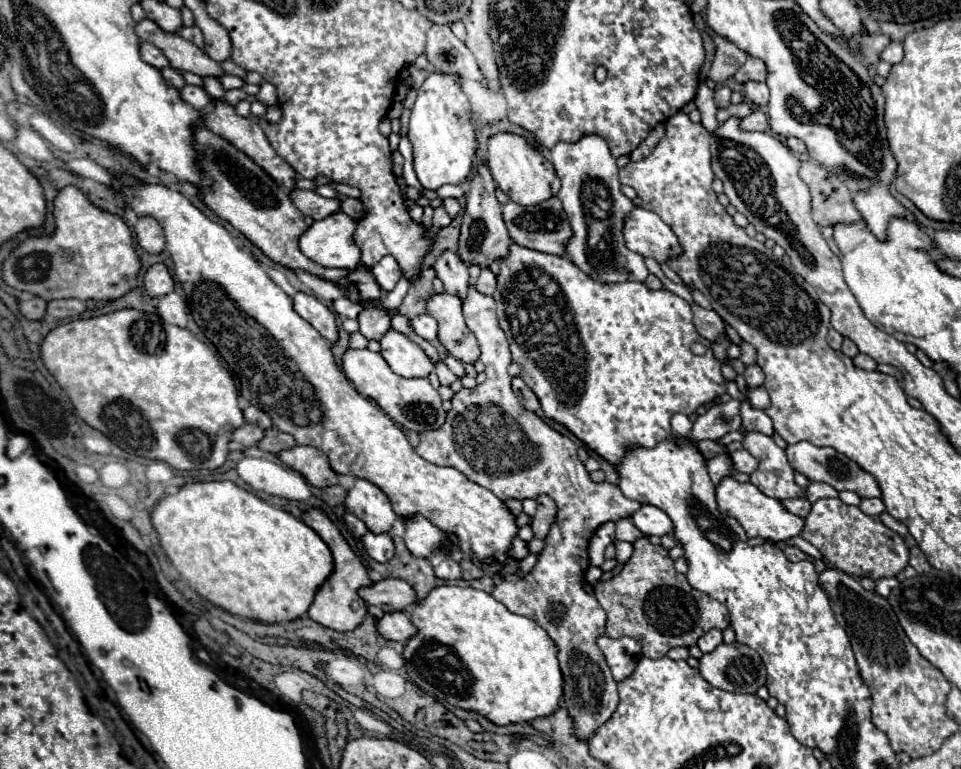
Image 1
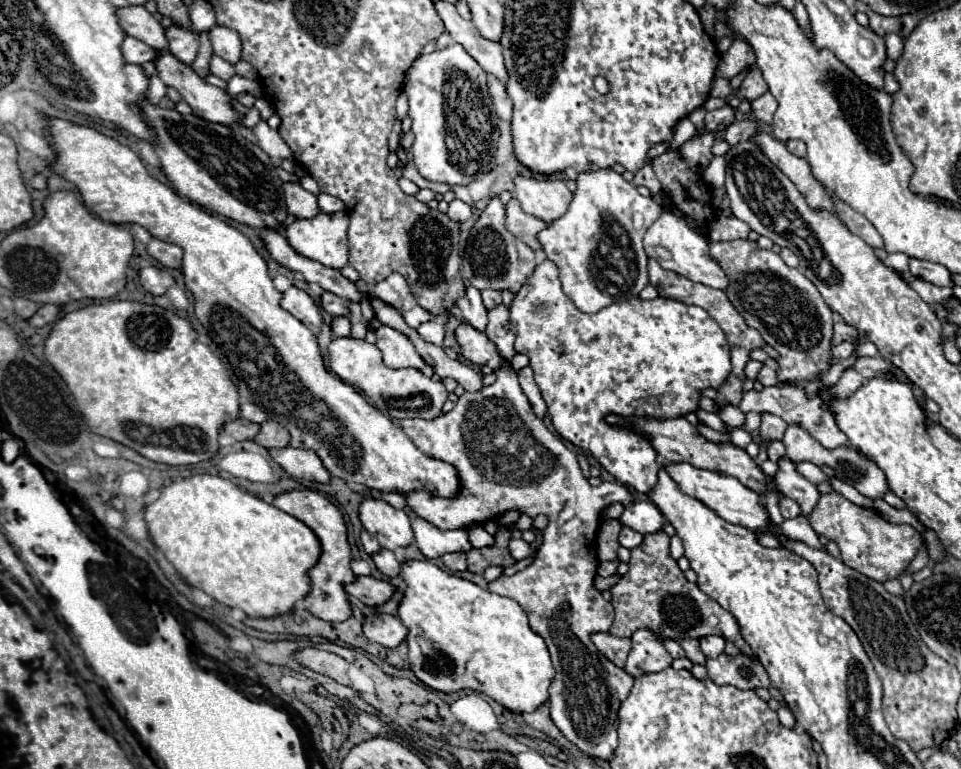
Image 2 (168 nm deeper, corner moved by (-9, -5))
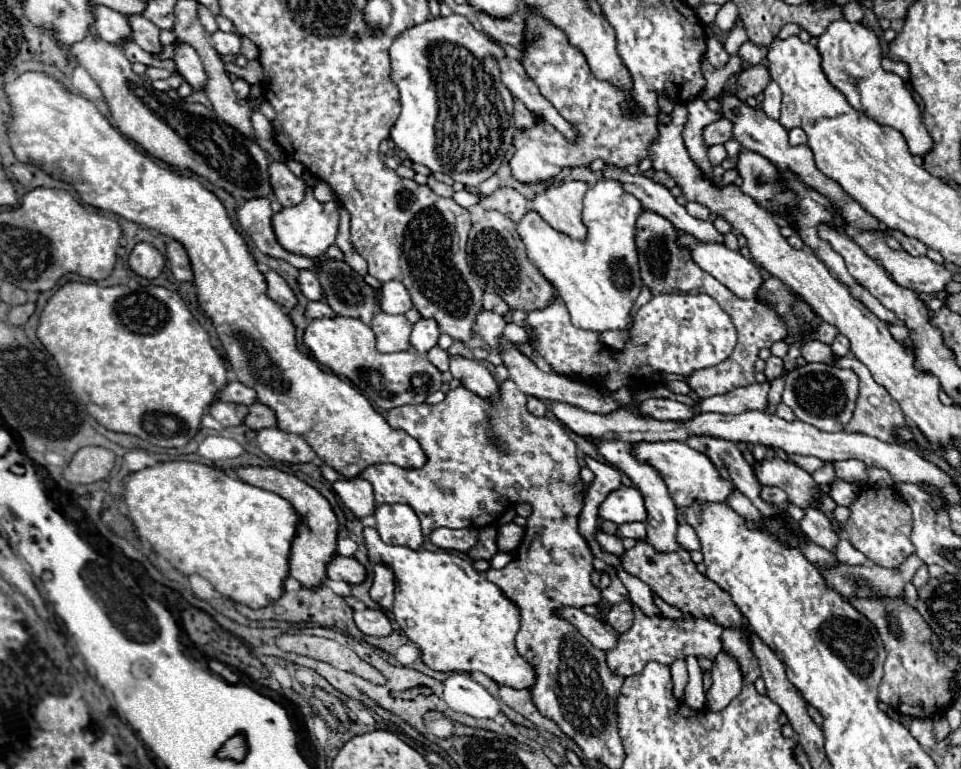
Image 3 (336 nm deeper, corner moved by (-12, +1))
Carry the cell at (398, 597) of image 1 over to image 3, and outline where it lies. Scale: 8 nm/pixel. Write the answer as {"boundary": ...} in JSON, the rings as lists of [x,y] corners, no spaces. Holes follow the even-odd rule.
{"boundary":[[[338,554],[328,564],[328,578],[344,580],[348,584],[362,584],[366,580],[366,568],[356,558],[344,558]]]}

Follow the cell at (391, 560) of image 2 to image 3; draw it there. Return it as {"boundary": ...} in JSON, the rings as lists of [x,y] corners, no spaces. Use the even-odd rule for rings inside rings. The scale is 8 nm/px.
{"boundary":[[[384,562],[374,564],[374,580],[370,588],[370,596],[374,602],[378,602],[384,608],[390,608],[394,602],[394,588],[396,588],[396,578],[392,566]]]}

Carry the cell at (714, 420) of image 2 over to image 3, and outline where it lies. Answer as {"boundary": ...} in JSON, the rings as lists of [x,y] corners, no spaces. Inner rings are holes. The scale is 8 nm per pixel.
{"boundary":[[[824,464],[822,468],[818,468],[812,478],[818,482],[818,484],[830,484],[834,478],[836,478],[836,470],[834,470],[834,464]]]}

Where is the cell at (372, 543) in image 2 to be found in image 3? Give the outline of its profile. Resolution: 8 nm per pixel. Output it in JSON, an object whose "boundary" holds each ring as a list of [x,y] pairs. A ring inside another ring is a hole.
{"boundary":[[[364,528],[364,540],[366,540],[366,548],[368,548],[368,556],[372,562],[386,562],[394,568],[394,574],[396,574],[396,610],[392,606],[392,614],[394,614],[394,620],[396,624],[400,626],[400,630],[408,636],[410,642],[414,642],[420,652],[422,652],[422,662],[436,670],[436,672],[464,672],[464,674],[470,674],[470,672],[476,672],[480,670],[482,674],[486,674],[488,678],[496,680],[498,684],[502,686],[512,686],[514,690],[522,690],[522,688],[532,688],[532,682],[536,682],[536,670],[532,670],[532,662],[528,662],[526,658],[520,658],[518,650],[516,650],[516,634],[520,630],[520,608],[516,606],[516,602],[508,602],[508,598],[504,598],[504,592],[486,580],[484,572],[478,572],[474,570],[474,566],[462,558],[458,558],[456,554],[452,552],[428,552],[428,550],[412,550],[408,546],[390,546],[390,544],[384,544],[380,534],[374,530],[374,528]]]}

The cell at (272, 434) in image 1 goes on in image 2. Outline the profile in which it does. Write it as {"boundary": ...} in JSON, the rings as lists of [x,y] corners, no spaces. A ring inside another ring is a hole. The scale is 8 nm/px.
{"boundary":[[[265,420],[255,436],[255,442],[265,448],[283,448],[289,446],[289,432],[275,420]]]}

